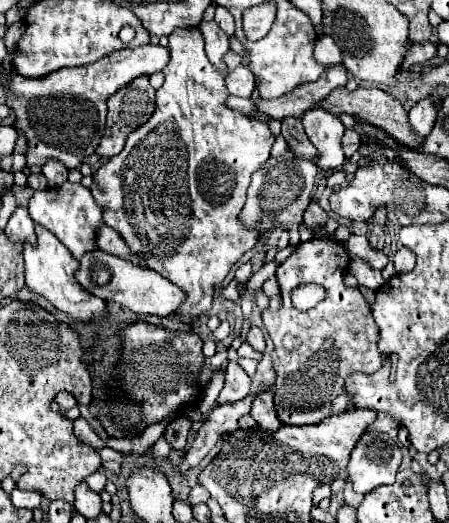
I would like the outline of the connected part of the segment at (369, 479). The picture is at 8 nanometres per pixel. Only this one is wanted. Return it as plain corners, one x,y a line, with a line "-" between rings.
367,431
351,453
347,465
347,479
361,495
379,485
395,483
395,473
401,465
401,451
397,443
377,431

